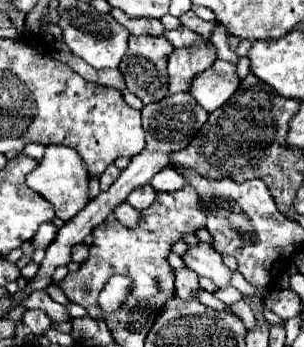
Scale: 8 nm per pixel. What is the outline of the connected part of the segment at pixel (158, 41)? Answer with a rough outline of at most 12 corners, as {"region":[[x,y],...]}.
{"region":[[129,36],[119,64],[143,104],[167,96],[163,36]]}

